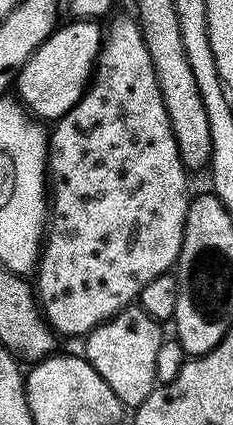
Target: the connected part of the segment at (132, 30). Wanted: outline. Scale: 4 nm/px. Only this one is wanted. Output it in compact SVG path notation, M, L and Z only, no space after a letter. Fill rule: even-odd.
M133 16L116 18L111 23L110 29L108 25L90 88L64 116L58 118L53 129L48 137L48 177L52 182L52 216L48 221L48 240L45 242L44 252L39 256L36 266L36 274L38 273L36 296L40 302L41 311L55 334L62 336L63 333L66 337L79 336L78 338L81 338L93 331L96 326L103 325L109 317L116 316L120 310L137 302L140 291L144 291L144 287L148 287L152 279L156 279L161 273L171 272L175 268L182 250L186 212L192 200L192 193L186 190L188 170L186 164L180 159L176 135L172 131L172 123L168 119L168 111L160 95L156 71L152 67L152 55L148 55L142 27Z

